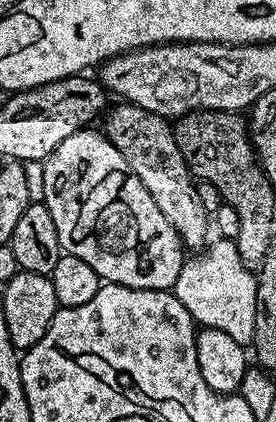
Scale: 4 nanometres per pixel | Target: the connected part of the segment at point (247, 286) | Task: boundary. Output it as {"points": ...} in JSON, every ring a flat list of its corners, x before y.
{"points":[[222,237,216,241,210,241,196,257,189,256,182,261,179,280,175,280,172,293,176,294,183,308,187,308,194,323,219,328,219,332,227,332,227,336,248,347,255,332,257,280,254,271,243,264,236,241]]}

